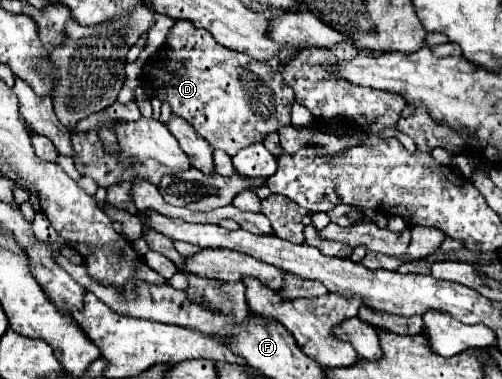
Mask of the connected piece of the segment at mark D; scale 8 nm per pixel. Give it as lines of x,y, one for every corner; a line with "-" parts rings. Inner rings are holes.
178,20
172,26
164,48
144,66
148,68
148,74
144,70
144,82
160,100
168,102
176,114
182,114
182,118
186,118
196,128
196,132
210,142
210,146
234,156
238,150
260,142
270,130
278,130
290,124
290,106
294,102
294,92
282,84
282,76
280,72
276,72
276,56
268,62
256,62
242,52
220,46
206,28
196,28
188,20

